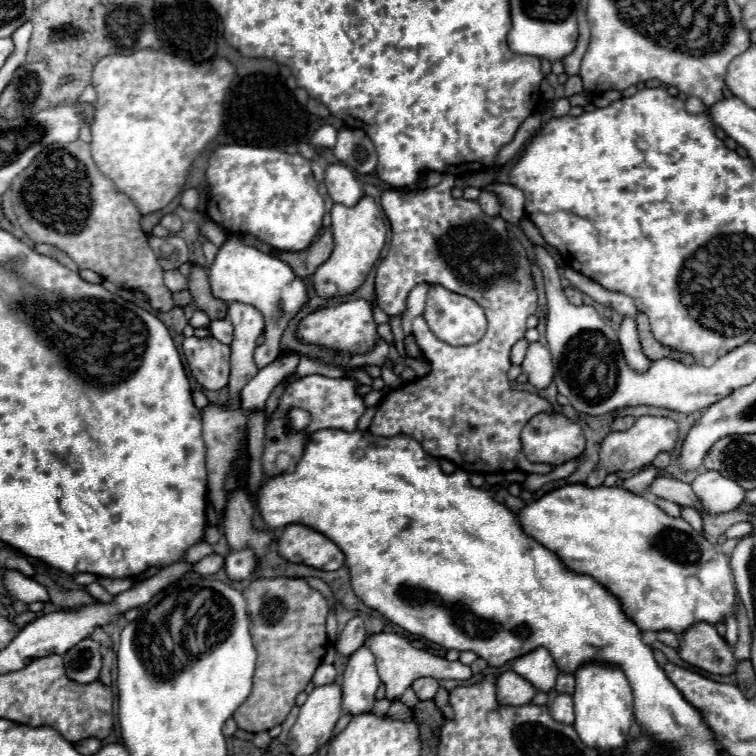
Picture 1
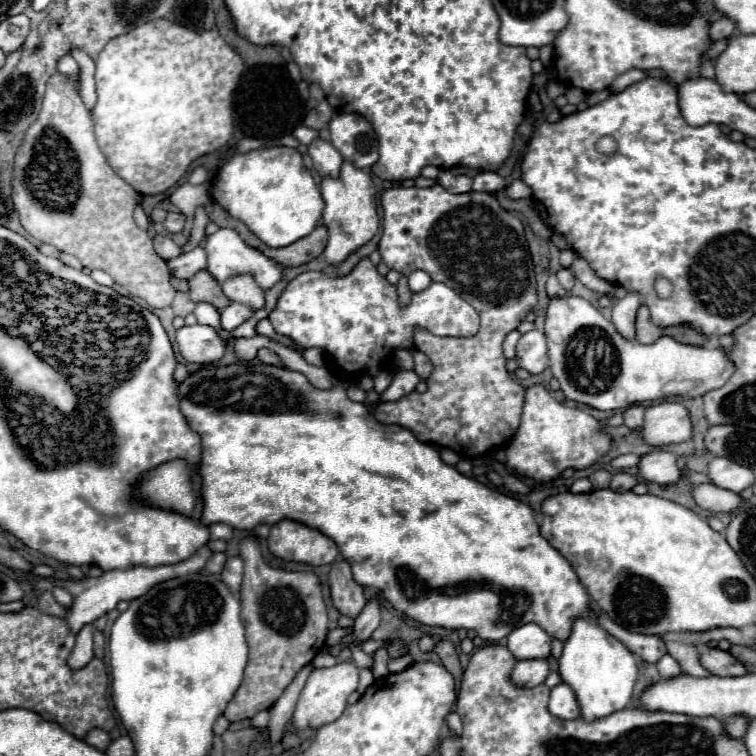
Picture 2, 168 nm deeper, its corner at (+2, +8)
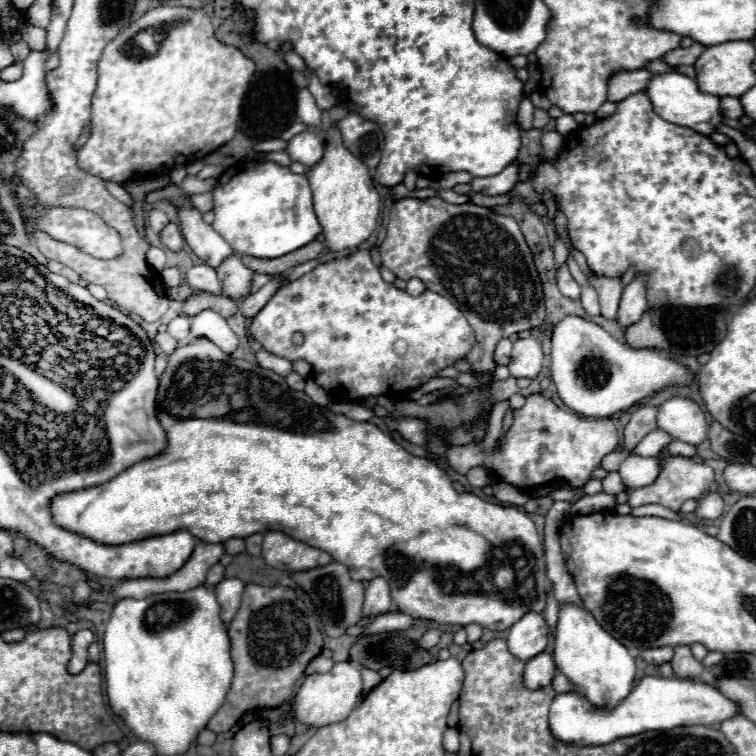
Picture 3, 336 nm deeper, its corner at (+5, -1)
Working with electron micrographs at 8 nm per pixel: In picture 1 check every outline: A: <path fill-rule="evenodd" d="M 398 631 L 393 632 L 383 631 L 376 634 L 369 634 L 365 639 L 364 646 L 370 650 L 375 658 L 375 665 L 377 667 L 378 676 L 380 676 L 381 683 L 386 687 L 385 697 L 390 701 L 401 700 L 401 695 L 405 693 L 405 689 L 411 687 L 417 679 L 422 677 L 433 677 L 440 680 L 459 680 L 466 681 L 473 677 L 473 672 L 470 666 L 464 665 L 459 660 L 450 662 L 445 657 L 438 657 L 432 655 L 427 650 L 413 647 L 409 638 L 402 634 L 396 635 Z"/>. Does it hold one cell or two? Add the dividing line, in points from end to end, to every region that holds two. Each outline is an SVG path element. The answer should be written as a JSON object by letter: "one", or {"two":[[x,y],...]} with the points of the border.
{"A":"one"}

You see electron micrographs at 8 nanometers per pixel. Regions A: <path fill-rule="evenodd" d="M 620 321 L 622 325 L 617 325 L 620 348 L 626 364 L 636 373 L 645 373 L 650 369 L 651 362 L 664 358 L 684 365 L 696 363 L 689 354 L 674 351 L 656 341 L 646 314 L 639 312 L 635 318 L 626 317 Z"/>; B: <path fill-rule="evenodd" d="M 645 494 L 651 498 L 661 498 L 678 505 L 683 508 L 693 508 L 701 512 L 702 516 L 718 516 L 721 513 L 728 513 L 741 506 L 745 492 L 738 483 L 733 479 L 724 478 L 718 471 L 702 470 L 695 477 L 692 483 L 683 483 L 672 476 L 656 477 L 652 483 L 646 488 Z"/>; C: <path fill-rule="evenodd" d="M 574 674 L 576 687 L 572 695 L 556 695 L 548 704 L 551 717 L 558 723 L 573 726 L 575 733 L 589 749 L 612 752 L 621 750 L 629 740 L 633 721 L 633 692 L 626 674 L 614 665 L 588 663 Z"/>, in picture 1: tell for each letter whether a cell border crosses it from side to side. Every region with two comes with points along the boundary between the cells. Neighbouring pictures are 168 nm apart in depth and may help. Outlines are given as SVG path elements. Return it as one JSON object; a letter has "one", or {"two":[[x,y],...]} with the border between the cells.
{"A":{"two":[[635,318],[636,332],[641,349],[651,361]]},"B":{"two":[[689,483],[692,492],[700,503],[701,511]]},"C":{"two":[[572,695],[573,710],[573,725]]}}

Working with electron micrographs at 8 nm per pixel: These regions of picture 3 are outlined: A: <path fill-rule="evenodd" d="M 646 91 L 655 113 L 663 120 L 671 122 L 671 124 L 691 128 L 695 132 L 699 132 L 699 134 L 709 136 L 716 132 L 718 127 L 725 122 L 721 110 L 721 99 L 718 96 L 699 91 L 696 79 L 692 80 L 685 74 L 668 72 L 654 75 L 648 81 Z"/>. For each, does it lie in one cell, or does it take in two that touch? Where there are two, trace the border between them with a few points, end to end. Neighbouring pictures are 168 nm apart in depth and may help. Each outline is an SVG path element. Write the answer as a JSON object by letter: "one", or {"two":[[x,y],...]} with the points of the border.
{"A":"one"}

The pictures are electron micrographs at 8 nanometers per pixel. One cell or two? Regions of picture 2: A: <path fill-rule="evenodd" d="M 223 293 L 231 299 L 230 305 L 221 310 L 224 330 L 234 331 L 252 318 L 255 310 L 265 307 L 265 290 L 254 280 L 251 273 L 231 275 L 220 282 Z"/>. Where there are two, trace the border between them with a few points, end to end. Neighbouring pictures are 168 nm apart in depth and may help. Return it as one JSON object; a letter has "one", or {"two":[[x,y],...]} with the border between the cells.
{"A":{"two":[[231,302],[243,302],[255,309]]}}

